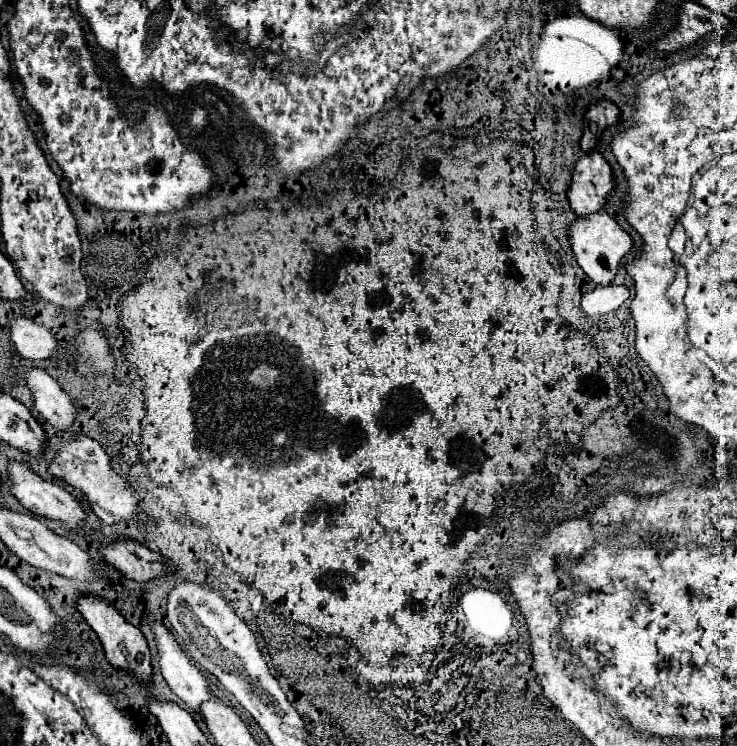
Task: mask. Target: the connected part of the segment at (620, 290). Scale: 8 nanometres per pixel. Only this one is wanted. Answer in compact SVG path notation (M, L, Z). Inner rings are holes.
M606 285L588 291L582 297L582 311L586 315L606 315L616 311L630 297L630 289L626 285Z

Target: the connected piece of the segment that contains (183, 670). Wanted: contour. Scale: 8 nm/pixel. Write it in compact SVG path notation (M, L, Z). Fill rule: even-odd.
M146 617L146 623L156 639L162 677L184 703L188 703L194 711L198 711L198 705L204 703L210 695L206 677L194 665L194 661L182 651L176 637L162 621Z

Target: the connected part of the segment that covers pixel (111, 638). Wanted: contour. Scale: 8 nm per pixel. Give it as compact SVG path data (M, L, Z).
M94 593L80 595L78 601L76 601L76 609L86 619L86 623L96 631L96 635L100 637L100 641L104 645L104 651L106 651L106 659L110 661L110 665L114 665L116 669L122 669L126 673L134 673L140 679L150 679L150 675L152 675L150 651L148 651L146 639L140 633L140 629L130 625L118 613L118 609L114 605L110 605L106 599L102 599L100 595L94 595Z

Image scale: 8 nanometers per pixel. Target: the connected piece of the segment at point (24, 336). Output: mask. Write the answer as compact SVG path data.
M26 315L12 319L8 323L8 327L10 327L10 333L12 333L10 337L14 341L14 347L24 359L46 361L58 349L58 343L52 337L52 333L44 325L34 323Z

